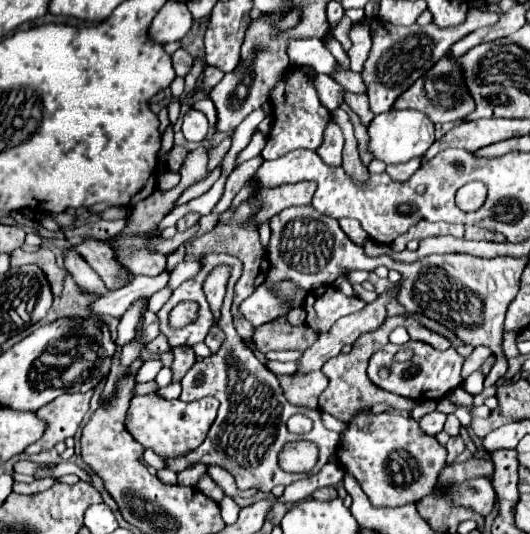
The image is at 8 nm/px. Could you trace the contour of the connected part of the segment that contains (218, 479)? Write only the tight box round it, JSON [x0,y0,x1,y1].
[209,465,258,498]

